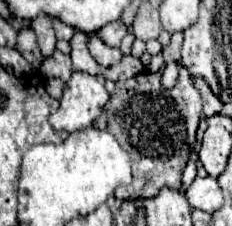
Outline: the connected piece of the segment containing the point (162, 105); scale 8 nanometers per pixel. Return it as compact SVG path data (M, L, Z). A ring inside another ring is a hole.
M186 67L180 69L178 87L164 89L158 73L138 73L126 81L116 83L116 93L104 107L104 113L96 121L96 127L112 133L120 145L132 157L132 183L120 187L116 197L120 199L142 199L154 197L162 187L174 191L180 189L182 171L188 163L190 151L196 145L198 119L202 115L202 99L194 89L192 75Z

